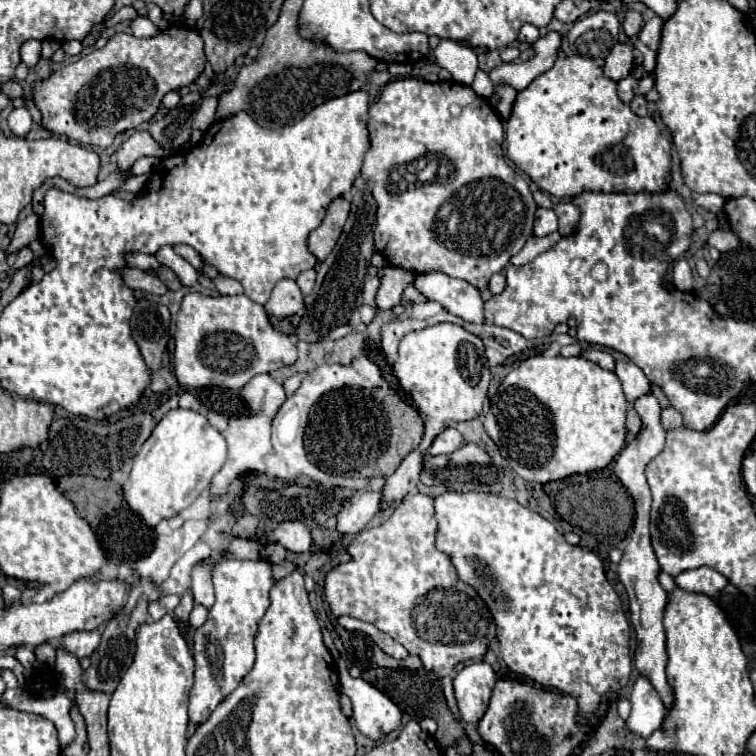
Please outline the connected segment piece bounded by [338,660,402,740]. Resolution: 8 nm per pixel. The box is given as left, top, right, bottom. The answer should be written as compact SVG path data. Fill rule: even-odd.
M338 660L338 672L342 692L352 700L354 722L364 736L378 740L400 726L402 712L384 692L362 678L352 678L344 660Z

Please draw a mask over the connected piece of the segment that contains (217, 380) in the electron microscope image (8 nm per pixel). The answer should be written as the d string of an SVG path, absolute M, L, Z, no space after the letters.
M190 292L182 298L182 306L176 320L174 332L174 374L178 382L186 388L220 386L228 390L240 390L250 378L262 372L272 372L282 366L294 364L298 358L296 346L290 338L278 330L268 320L268 312L262 304L252 302L248 296L204 296L200 292Z

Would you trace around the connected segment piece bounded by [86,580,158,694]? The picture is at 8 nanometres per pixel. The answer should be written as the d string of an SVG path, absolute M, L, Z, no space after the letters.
M148 580L138 582L138 586L130 590L128 602L124 604L124 608L120 608L112 616L112 620L108 620L108 624L106 624L106 628L102 632L102 642L96 648L96 652L90 656L92 664L86 670L88 688L100 690L100 692L108 692L108 694L112 694L116 690L116 686L118 686L124 670L132 664L134 650L136 650L136 628L146 622L146 618L142 618L142 614L148 612L148 604L152 600L156 600L156 598L158 598L158 588L156 588L156 584L152 584Z

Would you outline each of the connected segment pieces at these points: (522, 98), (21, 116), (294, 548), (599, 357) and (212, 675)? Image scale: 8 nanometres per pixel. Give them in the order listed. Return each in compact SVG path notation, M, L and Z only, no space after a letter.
M560 56L556 60L556 64L540 74L536 80L530 82L528 88L524 88L522 92L518 92L516 96L516 102L514 102L514 108L512 108L512 114L510 114L510 120L506 122L506 154L508 158L522 170L526 172L532 182L538 184L540 190L544 192L550 192L552 196L556 198L572 198L584 190L588 192L662 192L666 186L668 186L668 174L670 174L670 162L672 162L672 154L670 154L670 142L662 136L660 128L656 126L656 122L646 116L646 118L640 118L636 116L628 104L624 104L618 94L616 94L616 82L614 80L608 80L606 76L602 76L602 66L604 66L604 60L602 58L584 58L584 56Z
M14 108L10 112L10 116L8 116L8 126L10 126L12 134L16 134L20 138L26 136L30 132L30 128L32 128L32 116L30 116L30 112L26 108Z
M282 522L270 536L290 552L306 552L310 548L310 532L304 522Z
M586 348L586 350L584 350L584 354L582 354L582 358L596 362L600 368L604 368L604 370L610 370L610 372L614 370L614 364L616 364L616 360L612 358L612 354L610 354L610 352L592 350L592 348Z
M222 552L222 560L212 566L212 586L216 602L208 610L208 620L194 630L192 652L196 660L194 686L190 690L190 722L202 724L214 708L240 684L254 664L254 636L258 622L270 606L270 588L278 580L272 576L268 560L240 560Z

